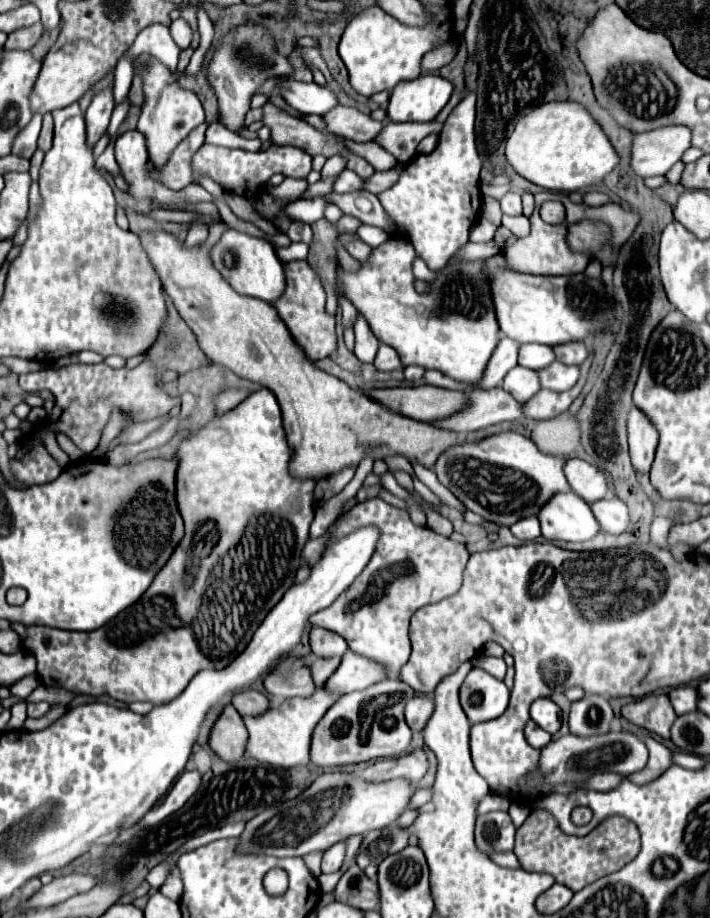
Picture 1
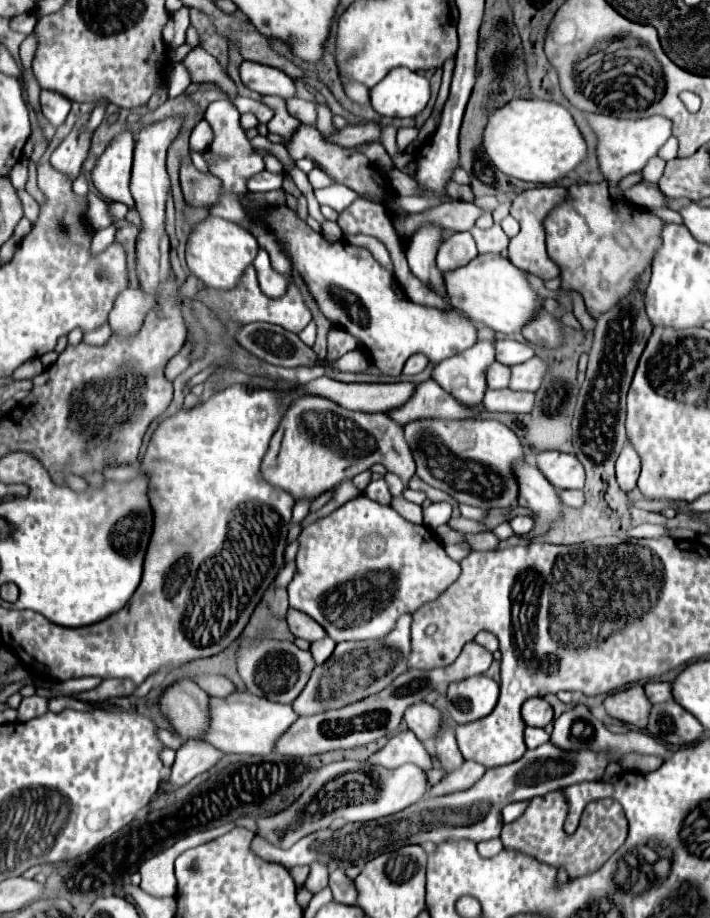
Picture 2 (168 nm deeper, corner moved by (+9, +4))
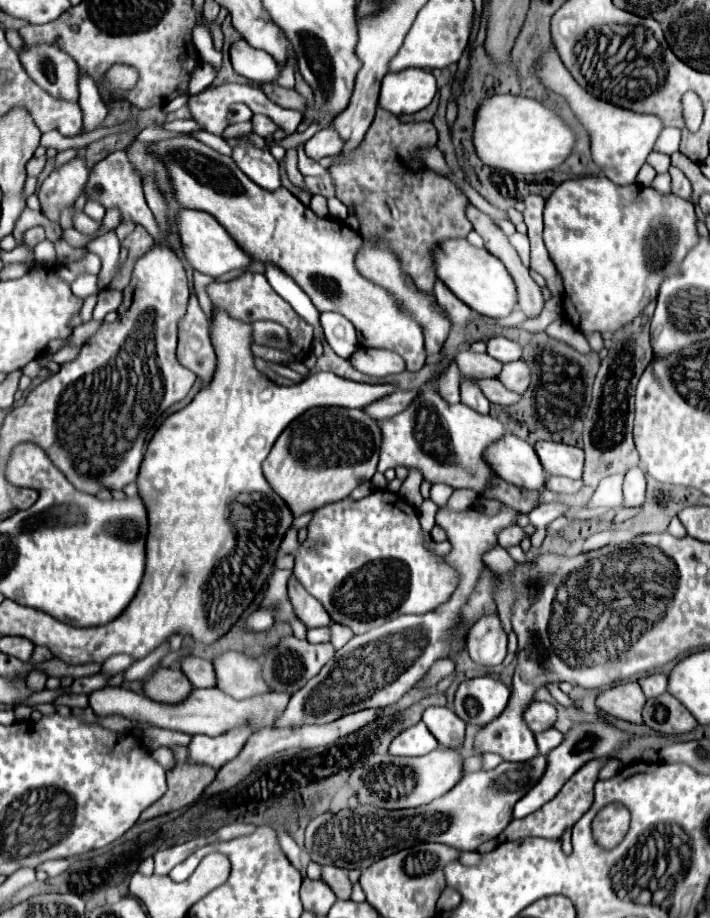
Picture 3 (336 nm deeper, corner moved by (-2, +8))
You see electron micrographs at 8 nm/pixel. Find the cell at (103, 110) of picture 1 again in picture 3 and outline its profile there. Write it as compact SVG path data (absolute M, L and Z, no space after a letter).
M72 158L70 162L56 168L40 186L38 198L42 212L50 220L58 220L62 208L74 204L76 196L82 192L88 182L88 166L84 158Z

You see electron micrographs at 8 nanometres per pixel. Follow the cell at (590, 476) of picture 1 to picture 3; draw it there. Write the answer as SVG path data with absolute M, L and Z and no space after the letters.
M538 442L534 446L544 470L552 476L566 476L580 480L584 472L584 452L582 448L558 444L558 442Z

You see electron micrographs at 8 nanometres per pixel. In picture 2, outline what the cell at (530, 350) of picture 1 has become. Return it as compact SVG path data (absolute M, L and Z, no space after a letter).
M505 338L505 340L495 340L495 360L505 364L505 366L515 366L521 364L529 358L533 358L533 350L517 340Z

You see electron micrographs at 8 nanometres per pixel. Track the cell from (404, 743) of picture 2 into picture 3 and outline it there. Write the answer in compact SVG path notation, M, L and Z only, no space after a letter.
M418 722L404 732L400 732L392 744L390 754L392 756L424 756L438 748L438 740L430 734L430 730L424 726L424 722Z

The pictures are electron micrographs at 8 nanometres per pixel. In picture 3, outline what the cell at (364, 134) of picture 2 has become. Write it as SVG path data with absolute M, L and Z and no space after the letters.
M332 126L316 132L306 142L306 154L312 160L320 160L324 156L334 156L334 154L342 152L342 148L344 148L344 140L340 138L340 134L336 132L336 128L332 128Z

